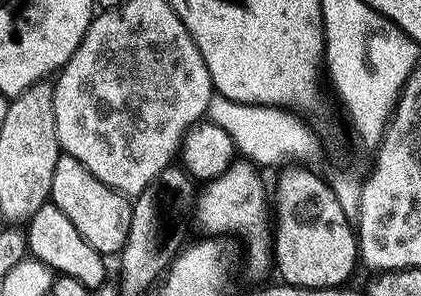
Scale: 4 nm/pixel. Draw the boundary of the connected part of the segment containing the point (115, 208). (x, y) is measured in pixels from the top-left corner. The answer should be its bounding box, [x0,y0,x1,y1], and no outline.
[49,154,132,258]

